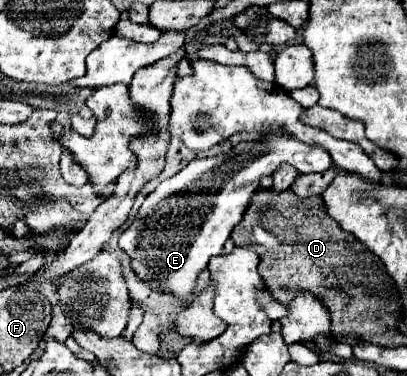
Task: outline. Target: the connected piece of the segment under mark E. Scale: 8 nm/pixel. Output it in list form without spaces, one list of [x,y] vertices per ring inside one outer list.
[[[278,131],[254,143],[240,143],[228,153],[196,159],[178,175],[162,181],[146,195],[132,225],[118,239],[118,247],[130,255],[136,277],[144,279],[152,289],[170,293],[180,303],[190,303],[198,275],[206,269],[212,255],[222,253],[232,229],[242,221],[252,193],[260,189],[260,177],[272,175],[280,163],[296,167],[298,173],[326,171],[332,167],[326,149],[304,145]]]

